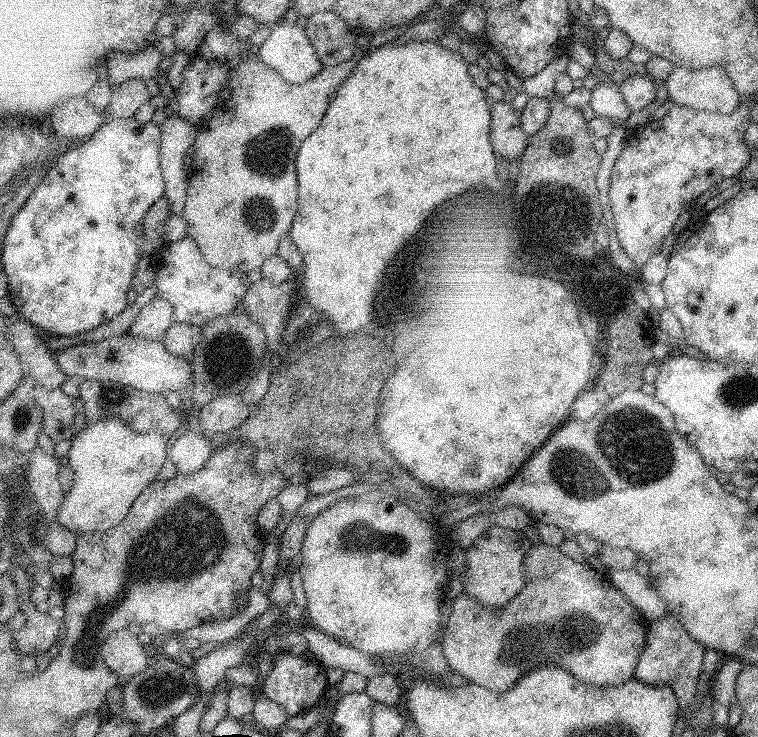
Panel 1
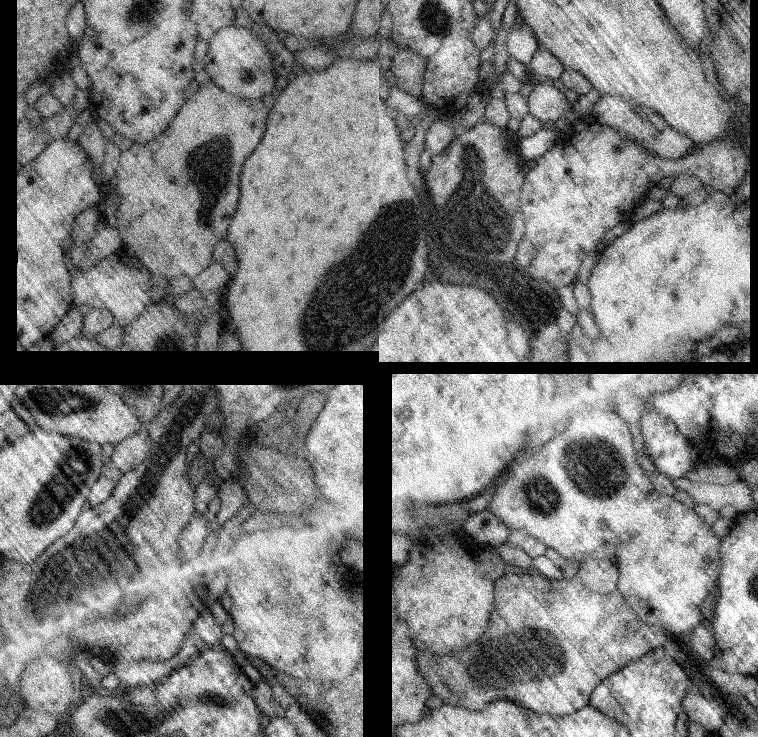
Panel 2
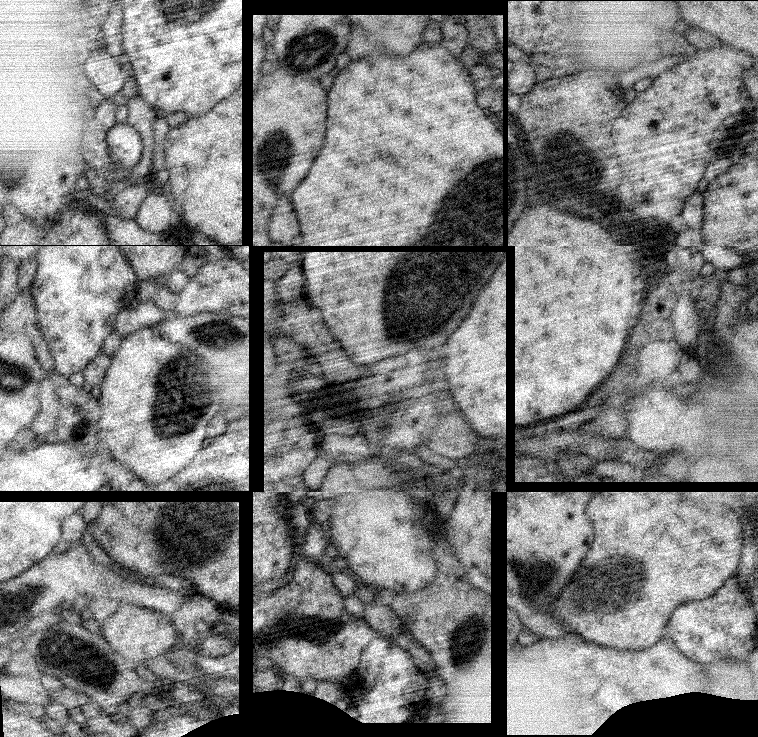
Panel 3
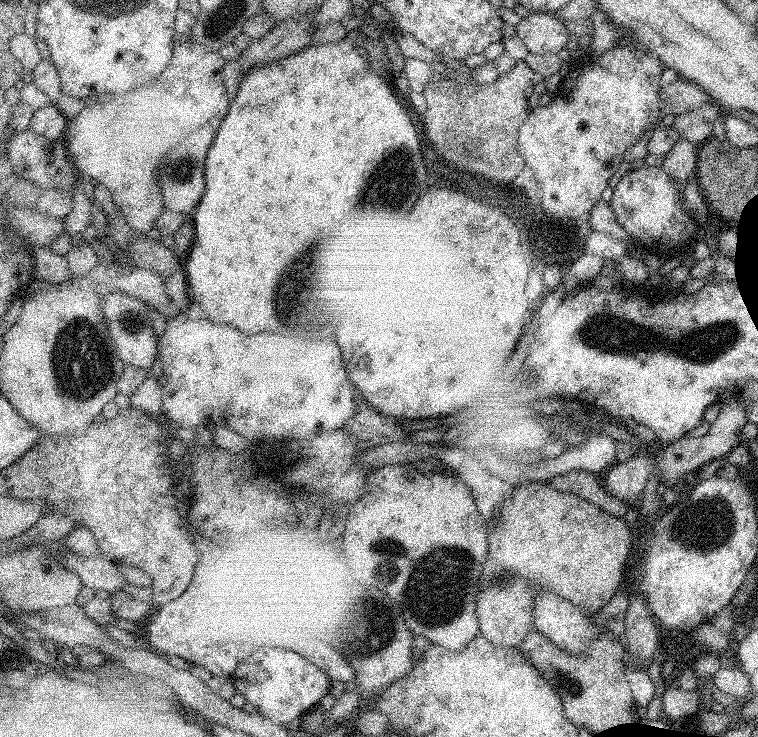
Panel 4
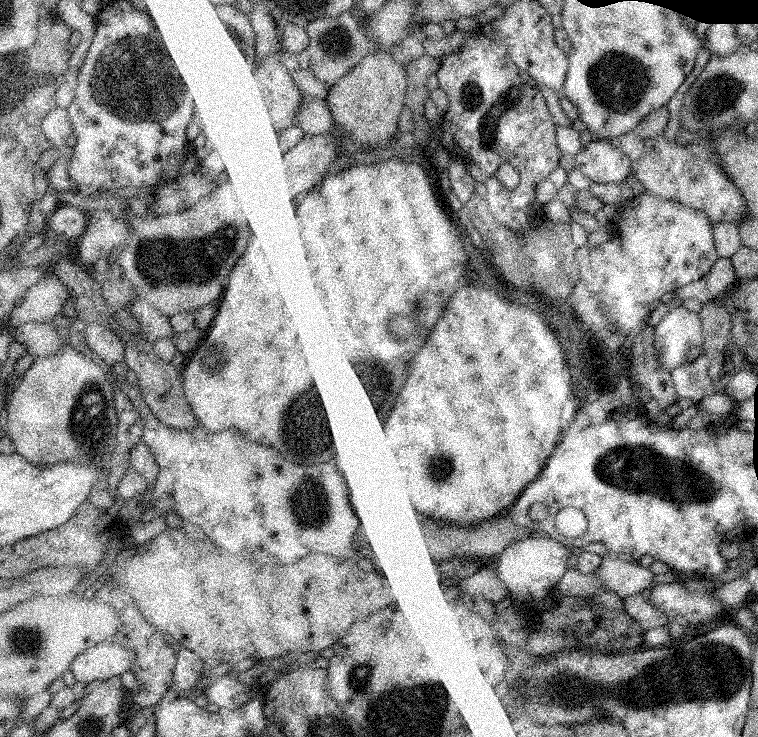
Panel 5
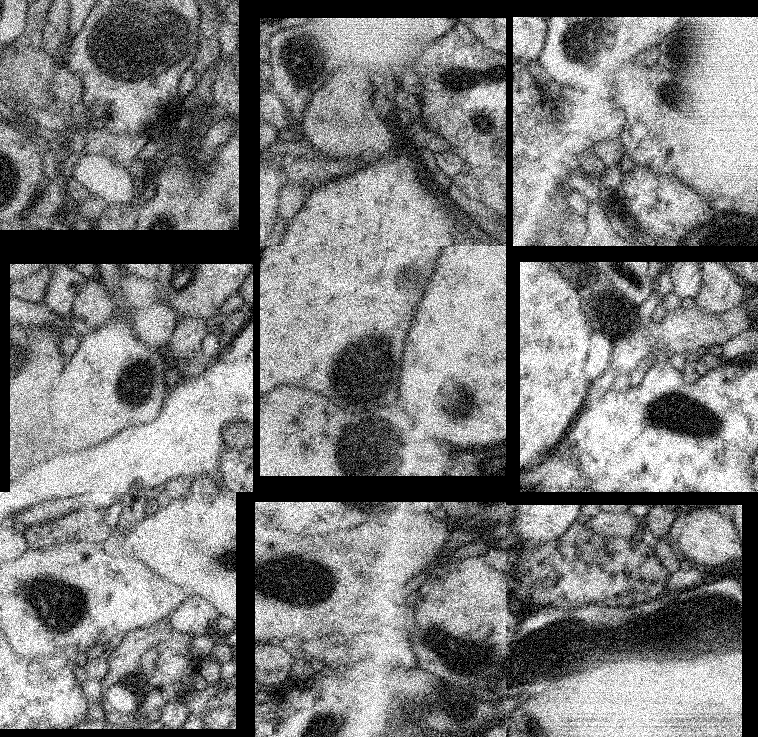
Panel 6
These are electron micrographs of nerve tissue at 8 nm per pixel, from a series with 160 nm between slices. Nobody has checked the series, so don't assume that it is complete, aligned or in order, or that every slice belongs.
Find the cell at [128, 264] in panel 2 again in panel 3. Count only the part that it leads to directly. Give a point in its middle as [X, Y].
[153, 255]

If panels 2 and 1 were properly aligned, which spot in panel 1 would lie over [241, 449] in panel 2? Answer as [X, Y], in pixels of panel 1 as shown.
[327, 407]

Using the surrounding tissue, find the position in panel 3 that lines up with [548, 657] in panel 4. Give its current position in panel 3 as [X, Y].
[666, 655]

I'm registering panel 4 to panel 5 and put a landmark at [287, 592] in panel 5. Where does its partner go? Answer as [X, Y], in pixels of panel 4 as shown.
[305, 478]

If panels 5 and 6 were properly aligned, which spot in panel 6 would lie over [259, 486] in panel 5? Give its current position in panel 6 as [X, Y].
[317, 430]

